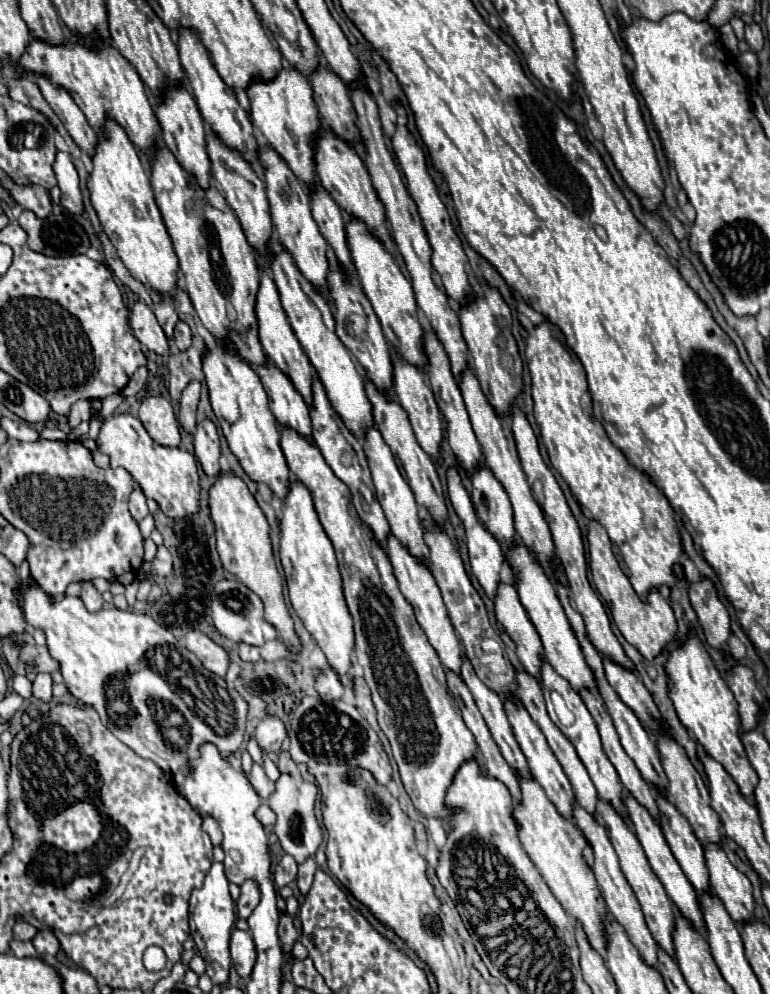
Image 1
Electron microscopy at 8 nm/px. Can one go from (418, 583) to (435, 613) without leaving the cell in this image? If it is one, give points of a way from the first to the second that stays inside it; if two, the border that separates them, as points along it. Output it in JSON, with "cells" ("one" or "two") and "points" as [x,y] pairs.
{"cells":"one","points":[[425,599],[434,604]]}

